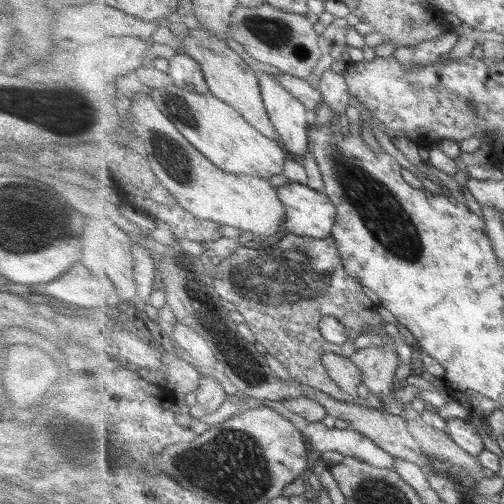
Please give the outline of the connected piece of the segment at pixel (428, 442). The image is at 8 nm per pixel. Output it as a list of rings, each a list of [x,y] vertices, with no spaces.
[[[407,420],[410,433],[420,443],[422,450],[436,460],[450,460],[454,465],[466,470],[470,476],[482,480],[484,465],[479,455],[470,454],[463,446],[460,446],[450,434],[436,430],[424,420]]]

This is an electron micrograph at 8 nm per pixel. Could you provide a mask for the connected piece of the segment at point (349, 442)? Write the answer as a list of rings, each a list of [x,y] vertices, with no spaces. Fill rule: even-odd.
[[[322,421],[310,422],[304,433],[311,444],[322,454],[332,451],[340,452],[344,457],[362,459],[375,467],[396,470],[396,457],[386,452],[384,448],[380,448],[375,440],[365,437],[356,430],[328,428]]]

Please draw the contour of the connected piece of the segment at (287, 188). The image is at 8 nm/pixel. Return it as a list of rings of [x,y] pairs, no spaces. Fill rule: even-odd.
[[[292,182],[281,186],[279,193],[288,212],[284,229],[298,236],[322,240],[333,236],[339,218],[339,206],[328,193]]]

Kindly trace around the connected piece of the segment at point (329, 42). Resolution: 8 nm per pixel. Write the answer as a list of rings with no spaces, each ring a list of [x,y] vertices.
[[[337,18],[331,25],[327,26],[327,29],[321,35],[320,46],[323,50],[323,58],[315,72],[312,72],[312,76],[308,78],[308,81],[314,84],[316,89],[322,90],[323,74],[338,67],[343,62],[342,54],[348,52],[350,47],[346,42],[346,35],[352,27],[346,18]]]

